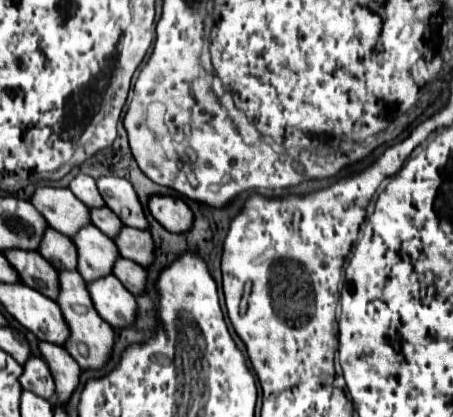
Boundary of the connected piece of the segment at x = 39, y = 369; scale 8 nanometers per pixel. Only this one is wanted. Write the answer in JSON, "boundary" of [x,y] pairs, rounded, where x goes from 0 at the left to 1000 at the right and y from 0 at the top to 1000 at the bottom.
{"boundary":[[[68,854],[55,873],[51,873],[51,897],[42,902],[42,916],[55,935],[77,940],[91,954],[113,954],[121,940],[121,921],[117,921],[117,902],[108,892],[108,878],[82,859]]]}

